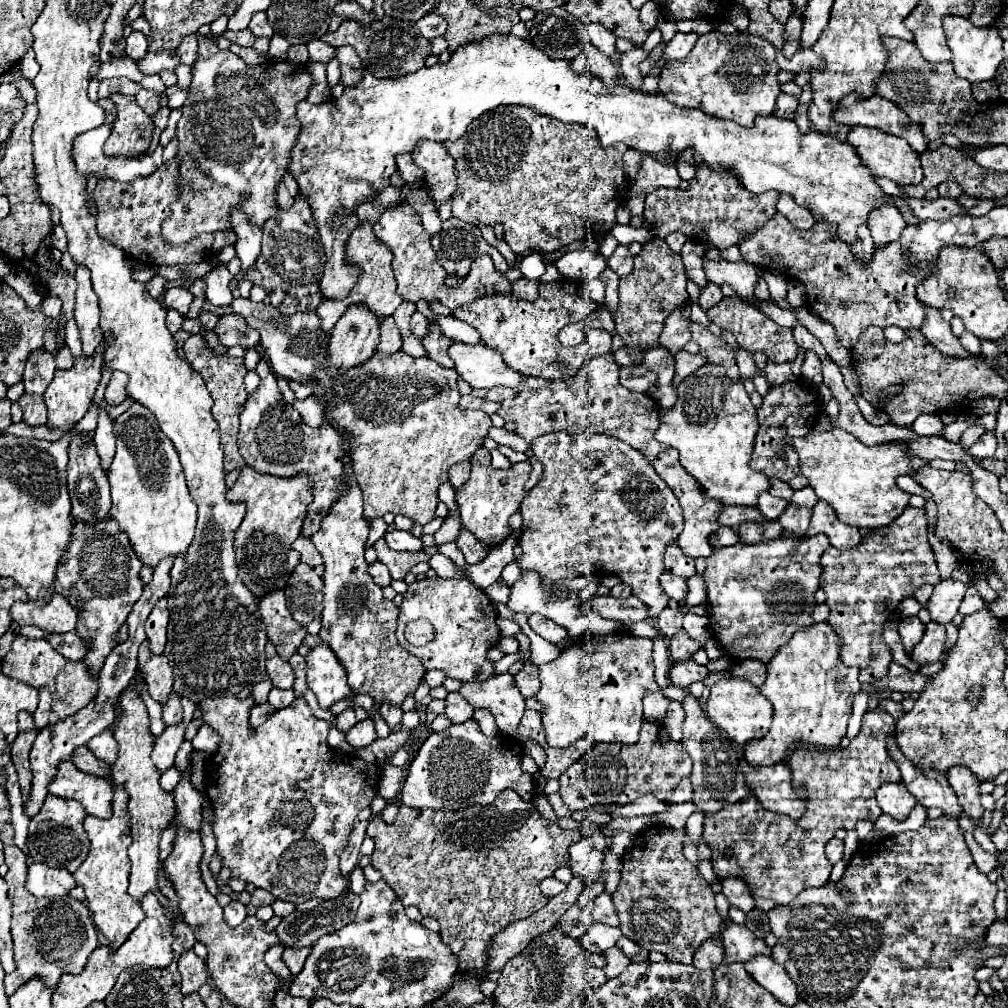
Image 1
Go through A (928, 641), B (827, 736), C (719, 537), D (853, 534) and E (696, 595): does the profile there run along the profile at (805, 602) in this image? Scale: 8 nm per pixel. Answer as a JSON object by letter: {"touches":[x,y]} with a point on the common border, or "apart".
{"A":"apart","B":{"touches":[789,640]},"C":{"touches":[727,546]},"D":{"touches":[817,534]},"E":{"touches":[706,587]}}

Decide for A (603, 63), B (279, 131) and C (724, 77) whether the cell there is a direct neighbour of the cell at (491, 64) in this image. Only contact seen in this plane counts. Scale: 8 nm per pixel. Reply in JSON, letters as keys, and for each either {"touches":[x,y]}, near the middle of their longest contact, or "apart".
{"A":{"touches":[594,75]},"B":{"touches":[298,133]},"C":{"touches":[712,115]}}

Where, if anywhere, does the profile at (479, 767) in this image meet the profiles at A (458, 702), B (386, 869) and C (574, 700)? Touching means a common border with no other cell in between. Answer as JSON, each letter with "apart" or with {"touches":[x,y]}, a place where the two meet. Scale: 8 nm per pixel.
{"A":{"touches":[462,721]},"B":{"touches":[471,804]},"C":"apart"}

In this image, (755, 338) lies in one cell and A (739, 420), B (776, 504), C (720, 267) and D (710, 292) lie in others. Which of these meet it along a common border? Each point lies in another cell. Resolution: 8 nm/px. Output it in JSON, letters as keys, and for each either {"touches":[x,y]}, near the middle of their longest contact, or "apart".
{"A":"apart","B":"apart","C":{"touches":[743,298]},"D":{"touches":[715,304]}}

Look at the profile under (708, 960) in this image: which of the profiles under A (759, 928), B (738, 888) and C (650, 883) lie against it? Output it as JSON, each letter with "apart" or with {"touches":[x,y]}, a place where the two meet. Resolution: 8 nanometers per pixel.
{"A":"apart","B":"apart","C":{"touches":[697,949]}}

